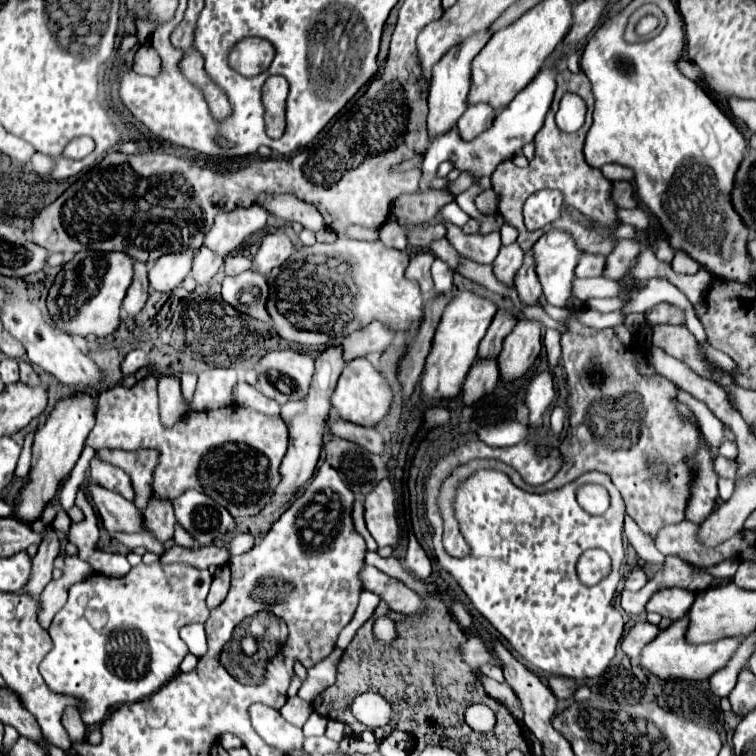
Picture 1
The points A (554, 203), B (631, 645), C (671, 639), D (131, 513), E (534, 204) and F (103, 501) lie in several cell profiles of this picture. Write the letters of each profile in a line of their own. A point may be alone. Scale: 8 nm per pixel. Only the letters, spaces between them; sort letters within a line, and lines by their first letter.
A E
B
C
D F

